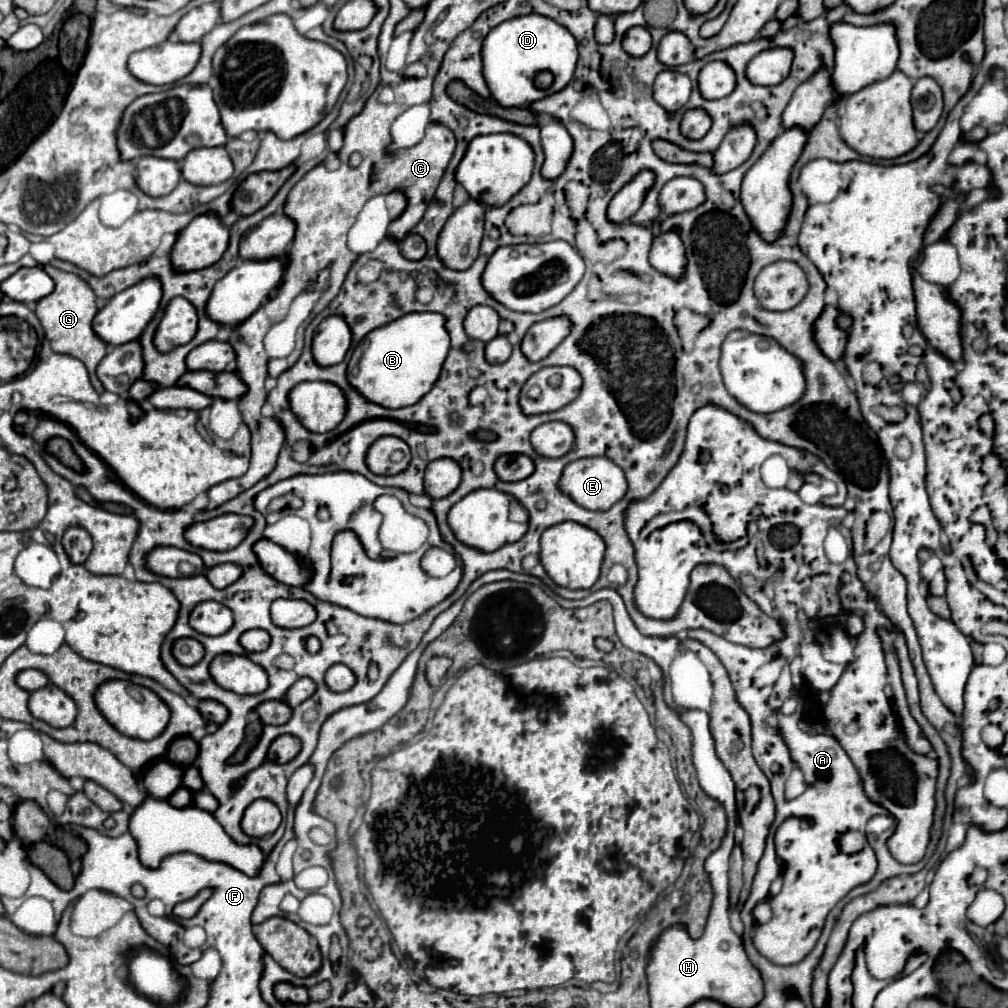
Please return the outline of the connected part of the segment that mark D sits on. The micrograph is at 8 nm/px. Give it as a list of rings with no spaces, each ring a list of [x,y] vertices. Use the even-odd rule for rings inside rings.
[[[536,13],[514,17],[510,21],[496,25],[486,35],[482,45],[484,79],[492,97],[502,107],[524,107],[526,103],[540,101],[564,89],[572,79],[576,59],[578,59],[578,51],[576,51],[576,39],[572,37],[572,33],[560,23]],[[540,71],[550,71],[554,75],[554,83],[548,89],[538,89],[534,85],[534,77]]]

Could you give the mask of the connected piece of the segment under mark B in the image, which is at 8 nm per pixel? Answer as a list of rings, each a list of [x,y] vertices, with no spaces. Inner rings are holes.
[[[408,313],[370,331],[354,349],[348,363],[348,383],[370,403],[402,409],[418,403],[436,383],[450,349],[444,319],[438,313]]]

